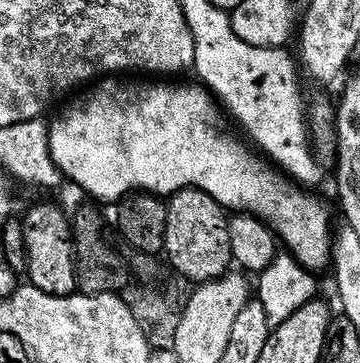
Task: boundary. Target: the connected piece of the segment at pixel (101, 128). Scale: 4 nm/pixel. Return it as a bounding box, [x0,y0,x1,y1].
[49,78,333,268]

